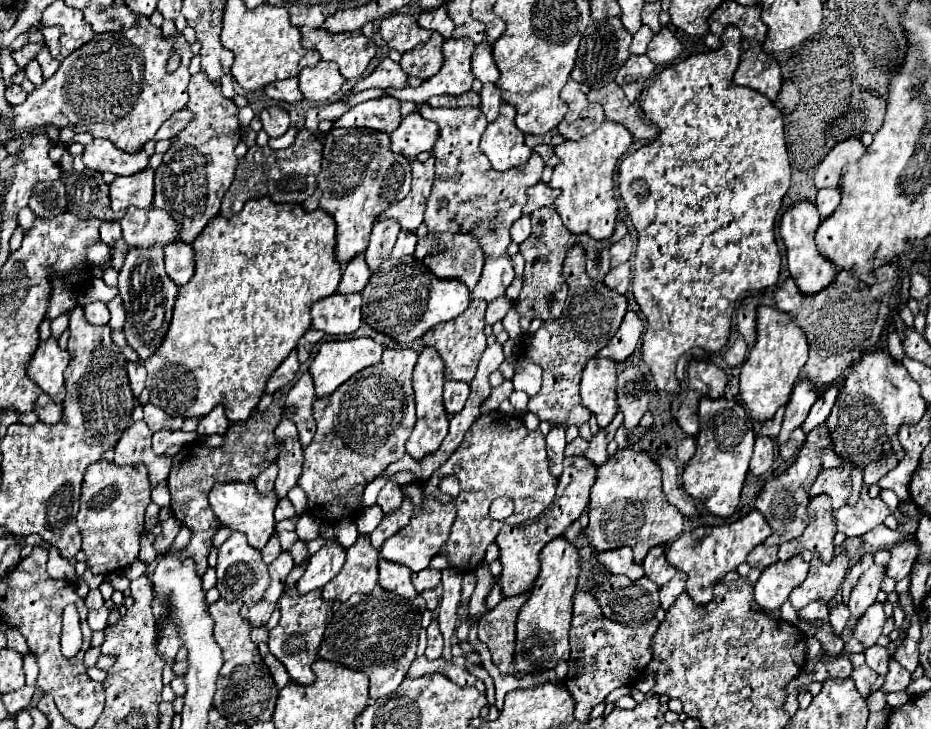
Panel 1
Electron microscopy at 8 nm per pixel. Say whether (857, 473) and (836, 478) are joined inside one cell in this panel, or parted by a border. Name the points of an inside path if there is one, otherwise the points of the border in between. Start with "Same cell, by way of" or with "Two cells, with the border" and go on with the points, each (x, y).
Two cells, with the border (848, 505), (852, 491), (851, 472), (854, 467)

